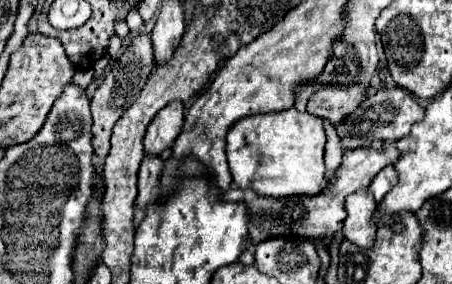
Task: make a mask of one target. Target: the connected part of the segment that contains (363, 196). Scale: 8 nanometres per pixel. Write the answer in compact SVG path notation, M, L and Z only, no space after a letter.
M364 188L362 192L352 192L346 198L346 220L342 234L346 240L358 244L360 248L372 248L376 240L376 228L370 224L370 216L374 216L376 208L374 196L370 196L370 190Z

